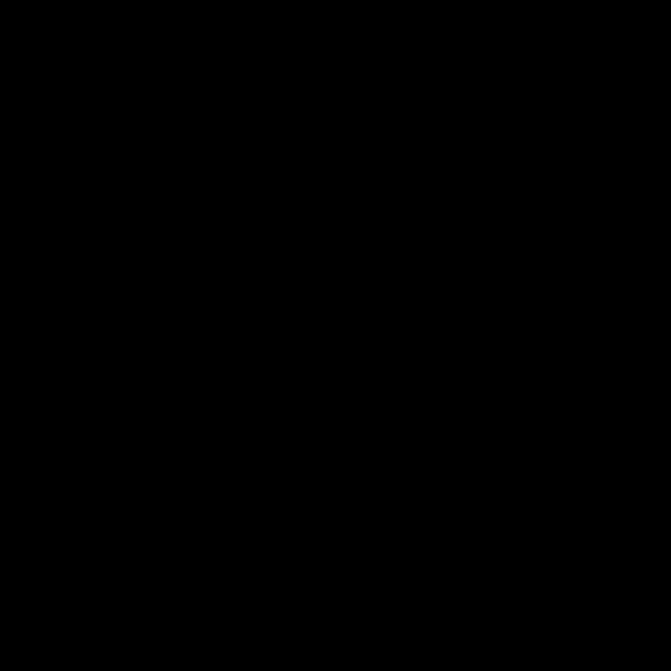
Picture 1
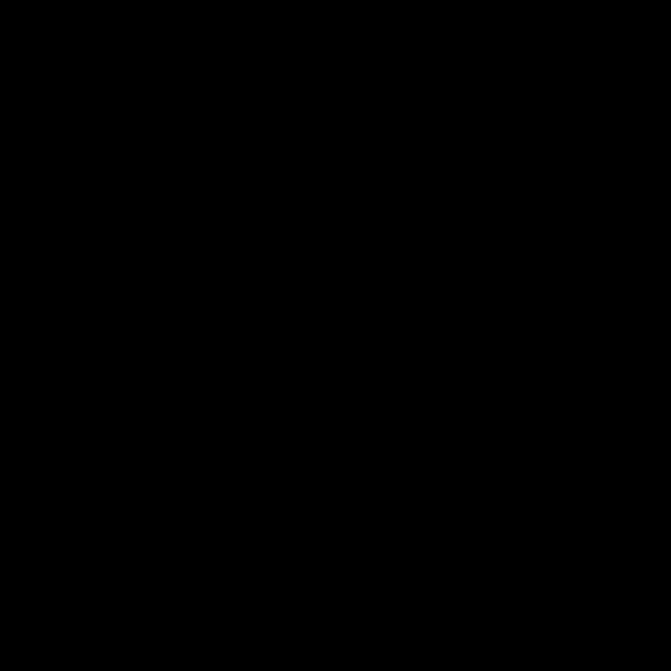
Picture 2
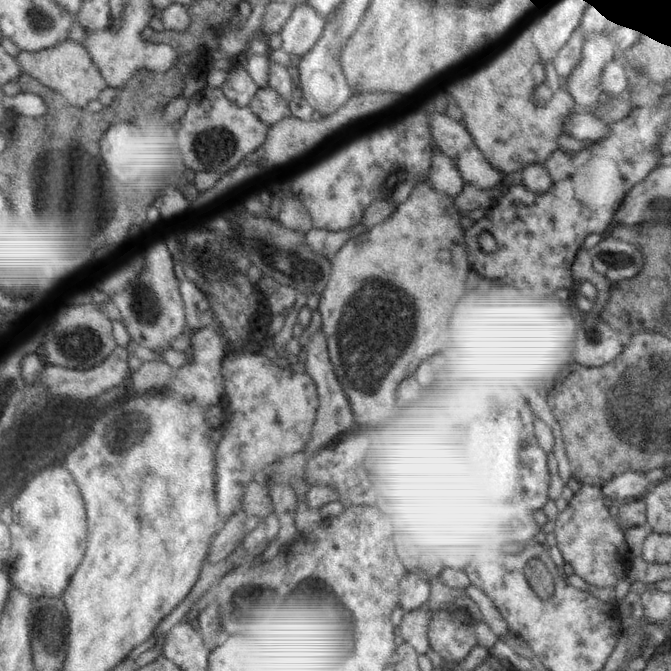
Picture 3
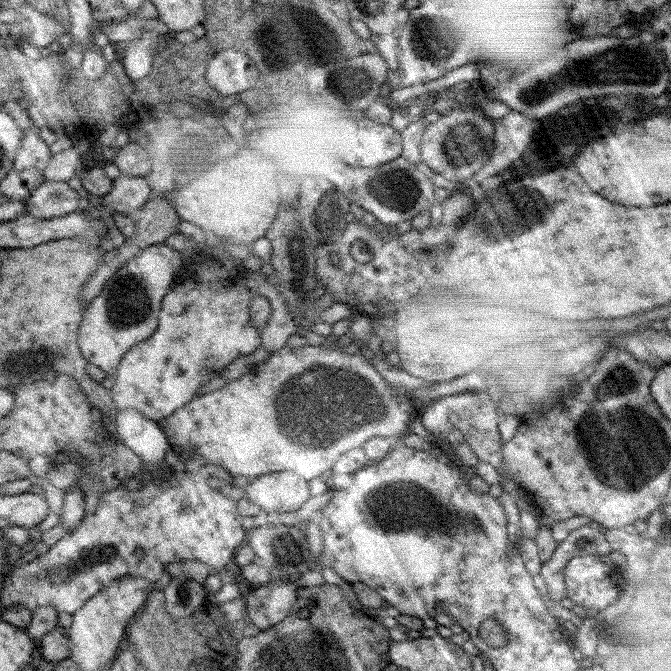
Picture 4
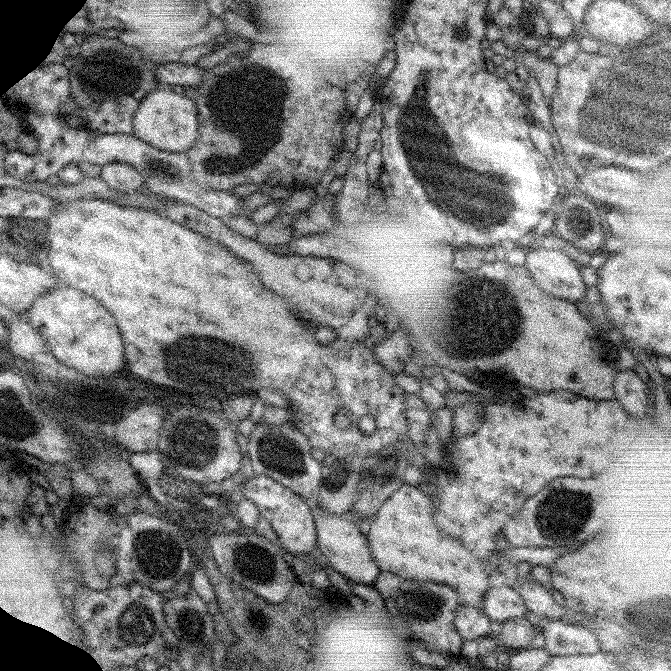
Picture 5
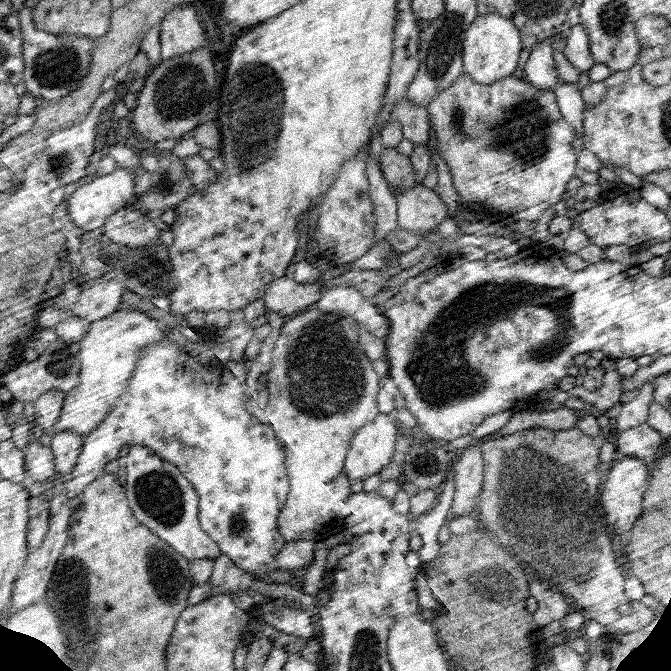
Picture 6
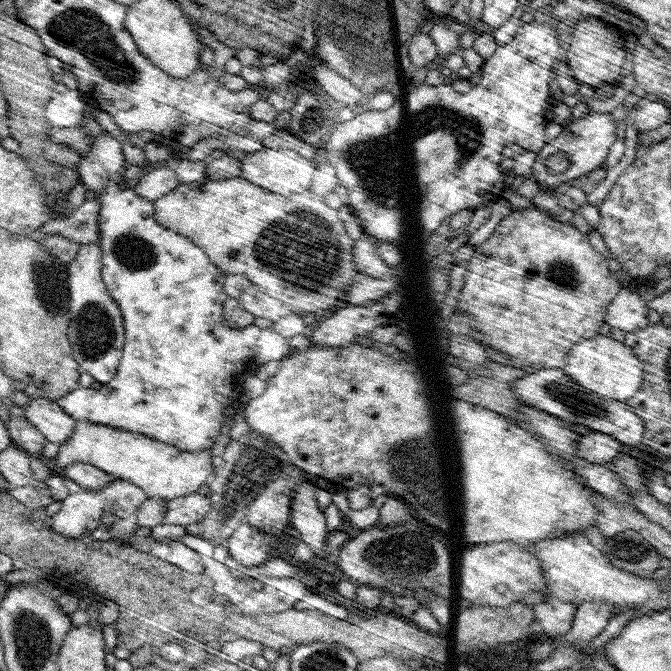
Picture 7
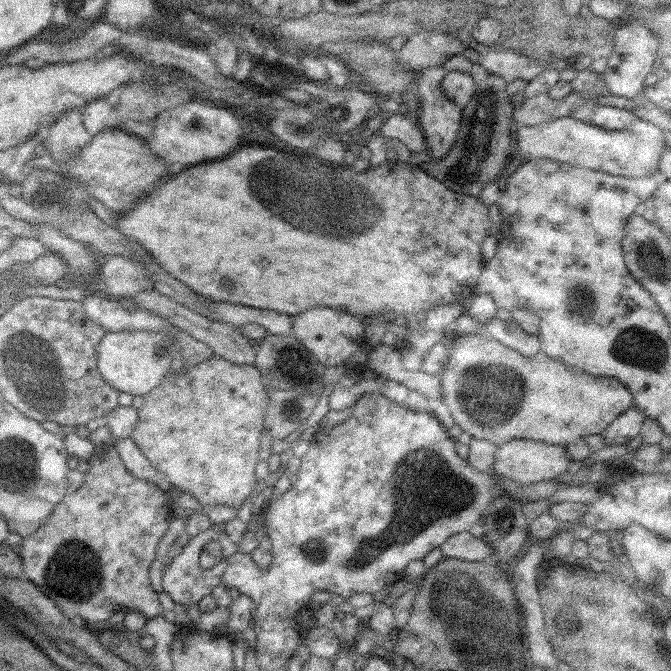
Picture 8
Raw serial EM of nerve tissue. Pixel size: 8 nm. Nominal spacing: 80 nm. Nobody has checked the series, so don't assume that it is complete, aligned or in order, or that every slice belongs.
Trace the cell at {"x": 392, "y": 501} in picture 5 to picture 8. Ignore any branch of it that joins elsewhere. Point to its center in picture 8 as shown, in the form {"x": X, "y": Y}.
{"x": 633, "y": 153}

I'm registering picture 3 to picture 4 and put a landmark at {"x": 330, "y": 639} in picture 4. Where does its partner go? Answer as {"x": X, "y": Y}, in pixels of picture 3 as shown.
{"x": 600, "y": 420}

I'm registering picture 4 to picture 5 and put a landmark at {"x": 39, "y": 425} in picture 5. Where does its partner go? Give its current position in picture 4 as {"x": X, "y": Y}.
{"x": 605, "y": 69}

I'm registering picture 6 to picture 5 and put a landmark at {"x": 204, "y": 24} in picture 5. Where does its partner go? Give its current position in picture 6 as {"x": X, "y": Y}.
{"x": 594, "y": 73}

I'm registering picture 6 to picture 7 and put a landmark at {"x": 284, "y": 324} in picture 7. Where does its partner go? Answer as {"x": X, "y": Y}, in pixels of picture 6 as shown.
{"x": 262, "y": 340}

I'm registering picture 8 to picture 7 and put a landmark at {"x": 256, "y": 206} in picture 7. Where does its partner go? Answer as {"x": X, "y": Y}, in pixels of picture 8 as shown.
{"x": 536, "y": 421}

